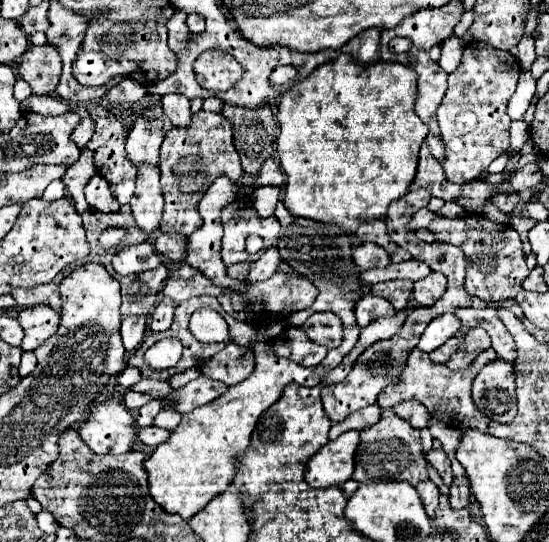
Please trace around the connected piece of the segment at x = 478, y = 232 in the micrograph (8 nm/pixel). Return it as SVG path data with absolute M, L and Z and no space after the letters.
M466 214L460 218L436 218L428 230L432 230L440 242L460 246L466 254L466 282L464 290L484 302L500 302L514 298L522 290L522 280L528 276L526 256L522 250L522 240L514 228L508 224L498 224L482 214Z

